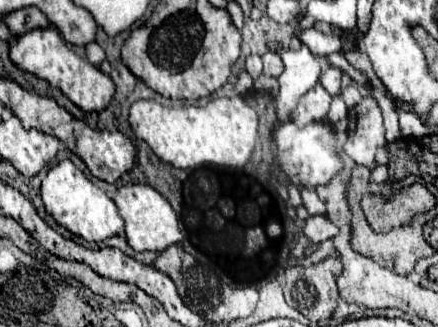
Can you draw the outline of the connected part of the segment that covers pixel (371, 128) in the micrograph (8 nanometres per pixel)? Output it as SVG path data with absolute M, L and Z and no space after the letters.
M365 97L359 105L355 105L355 119L351 121L347 135L349 137L343 147L345 153L357 165L375 169L375 151L381 145L381 141L385 141L385 127L381 109L373 97Z

